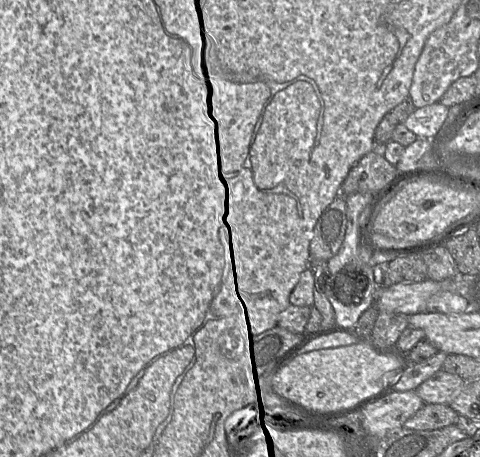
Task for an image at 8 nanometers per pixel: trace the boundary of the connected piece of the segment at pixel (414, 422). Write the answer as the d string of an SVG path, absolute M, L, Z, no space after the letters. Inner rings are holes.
M424 403L404 427L415 430L435 430L456 424L458 413L448 404Z

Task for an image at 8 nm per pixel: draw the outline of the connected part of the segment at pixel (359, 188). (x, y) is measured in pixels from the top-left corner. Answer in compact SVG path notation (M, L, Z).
M371 151L351 168L341 185L340 195L372 193L372 200L384 191L398 172L384 156Z

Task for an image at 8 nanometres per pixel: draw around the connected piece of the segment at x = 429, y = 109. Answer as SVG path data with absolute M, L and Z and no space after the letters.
M434 103L416 109L403 123L418 139L436 139L446 121L449 107Z

